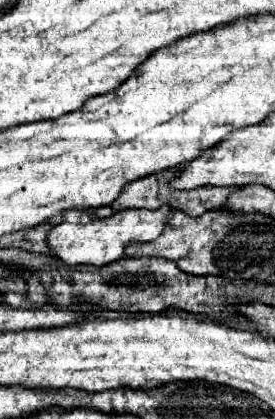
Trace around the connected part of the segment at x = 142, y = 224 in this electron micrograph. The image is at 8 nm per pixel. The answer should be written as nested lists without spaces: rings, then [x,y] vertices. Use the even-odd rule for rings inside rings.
[[[69,210],[65,212],[63,222],[49,230],[47,246],[67,266],[105,266],[123,258],[125,248],[131,242],[153,242],[165,228],[165,220],[169,220],[169,216],[171,210],[121,210],[109,218],[99,220],[93,216],[93,210]]]

